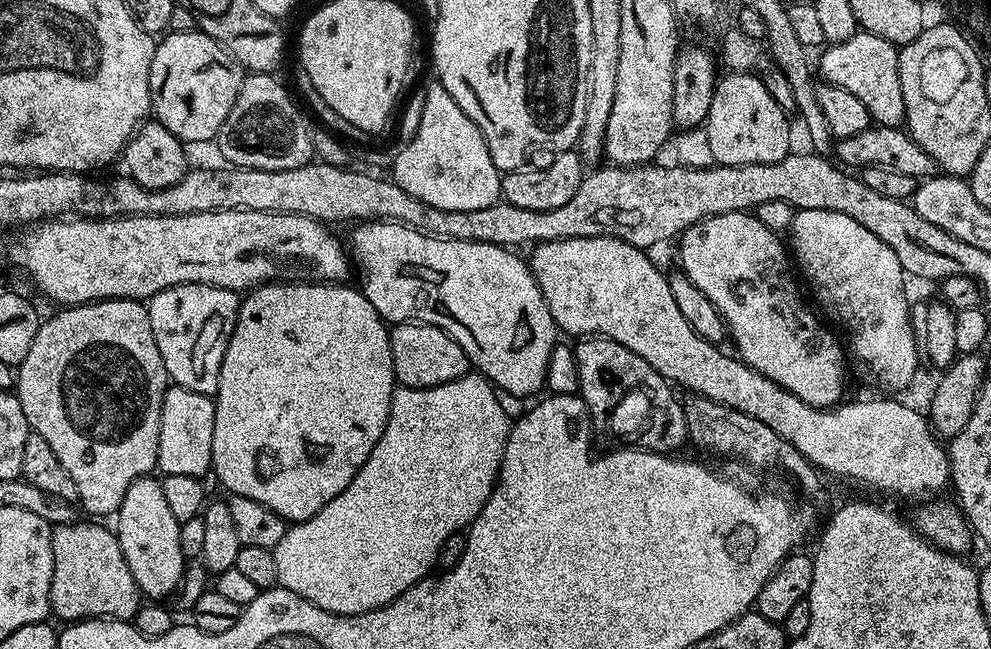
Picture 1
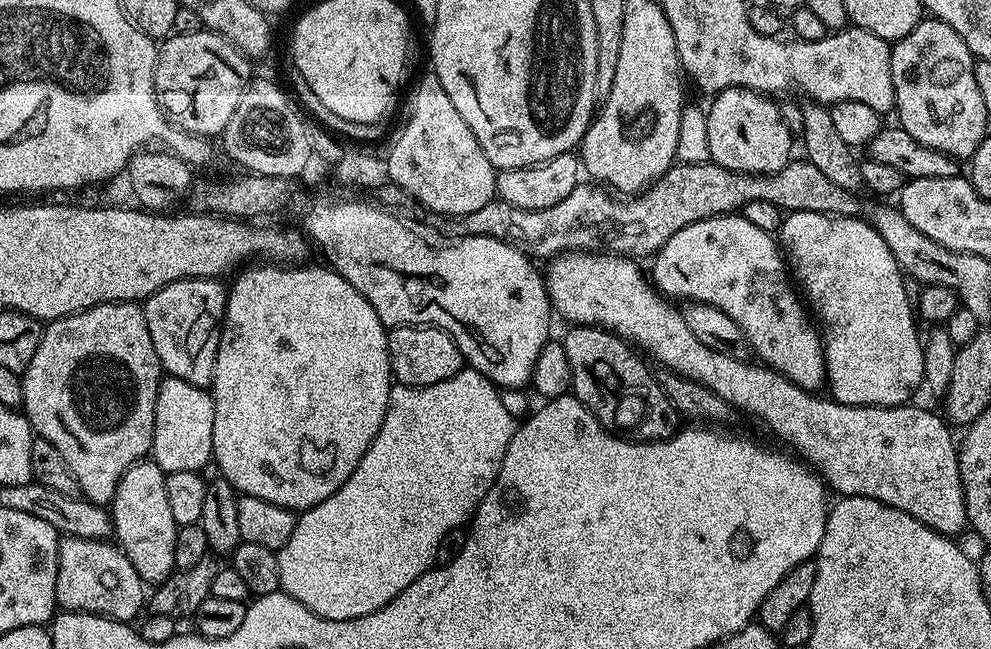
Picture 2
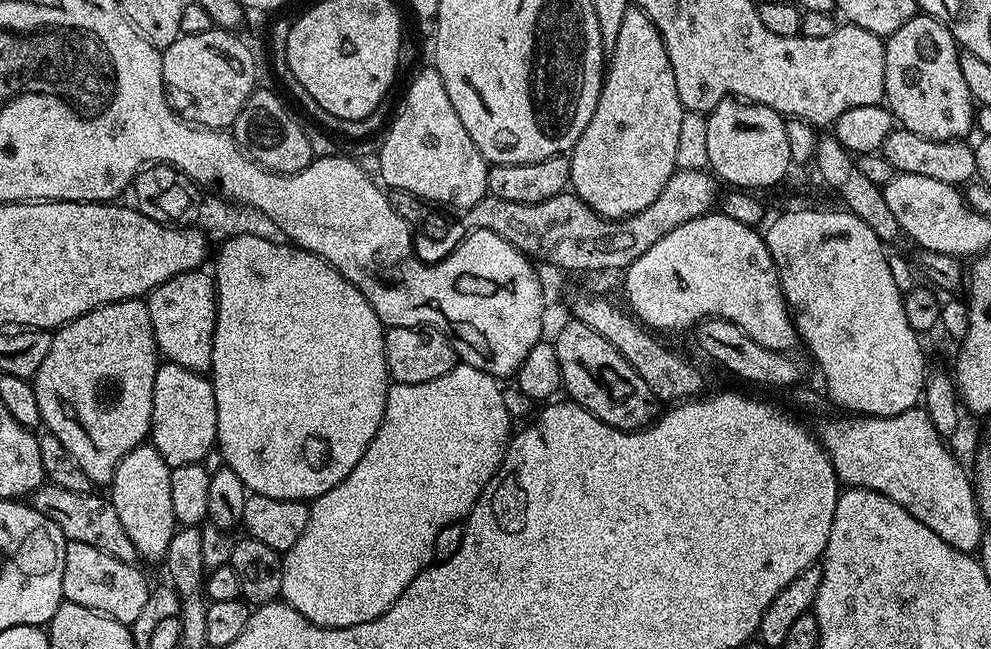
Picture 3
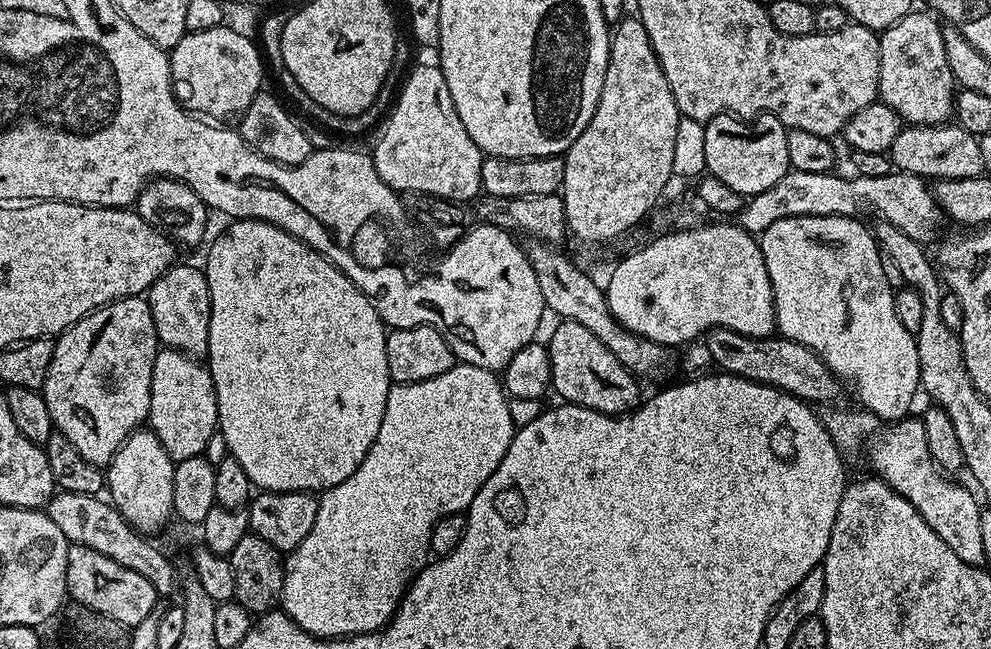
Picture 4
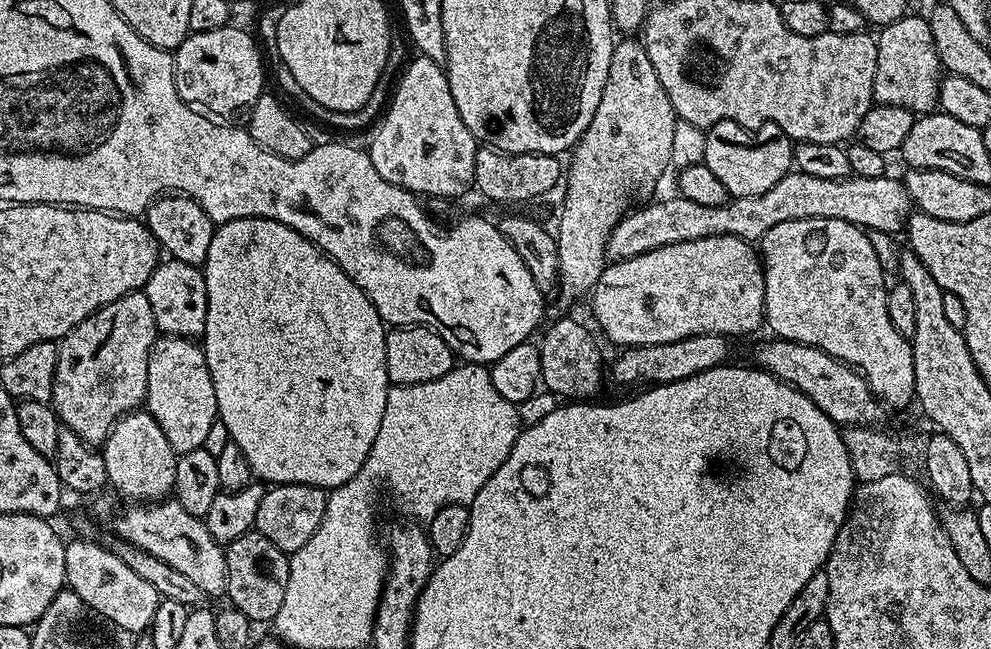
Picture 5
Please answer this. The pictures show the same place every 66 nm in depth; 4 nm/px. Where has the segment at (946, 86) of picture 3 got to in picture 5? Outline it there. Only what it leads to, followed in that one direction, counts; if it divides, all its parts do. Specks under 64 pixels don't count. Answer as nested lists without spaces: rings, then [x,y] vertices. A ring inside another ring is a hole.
[[[905,14],[898,22],[883,25],[876,36],[878,46],[878,70],[874,73],[873,101],[878,104],[893,104],[909,108],[914,114],[927,114],[939,105],[940,81],[942,69],[938,50],[934,46],[934,34],[930,34],[930,26],[923,15]]]

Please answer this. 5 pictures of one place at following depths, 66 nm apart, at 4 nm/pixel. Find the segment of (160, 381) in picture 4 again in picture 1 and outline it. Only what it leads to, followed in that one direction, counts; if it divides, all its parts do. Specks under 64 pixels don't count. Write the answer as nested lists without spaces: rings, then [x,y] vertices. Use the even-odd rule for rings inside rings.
[[[175,386],[168,387],[162,398],[162,418],[158,426],[158,458],[156,468],[164,476],[190,474],[203,478],[212,466],[214,450],[214,418],[216,401],[206,394],[194,394]]]

